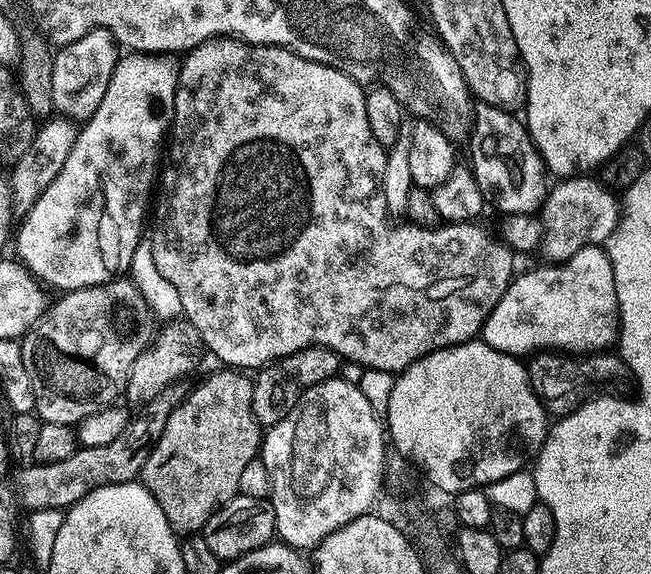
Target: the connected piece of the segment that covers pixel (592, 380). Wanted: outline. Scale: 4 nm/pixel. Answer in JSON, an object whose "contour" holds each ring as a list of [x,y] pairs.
{"contour":[[[541,350],[529,355],[526,360],[528,377],[532,388],[553,417],[569,416],[589,399],[597,390],[626,376],[624,361],[612,350],[601,350],[587,354],[569,354],[559,350]]]}

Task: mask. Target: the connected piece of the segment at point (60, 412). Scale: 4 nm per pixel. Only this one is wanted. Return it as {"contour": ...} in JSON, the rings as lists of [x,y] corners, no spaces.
{"contour":[[[117,278],[110,280],[106,284],[95,284],[89,288],[73,288],[65,291],[64,296],[56,305],[49,307],[41,316],[36,325],[27,332],[20,340],[20,349],[22,350],[22,362],[26,362],[26,374],[30,374],[30,382],[34,386],[34,398],[36,399],[35,413],[40,417],[41,421],[46,424],[71,424],[73,426],[85,420],[90,414],[94,414],[103,408],[113,407],[117,403],[116,400],[125,395],[128,379],[130,378],[130,370],[134,366],[134,362],[138,362],[138,358],[144,351],[151,347],[153,341],[158,335],[158,321],[152,314],[152,307],[146,302],[146,298],[142,298],[142,294],[128,278]]]}

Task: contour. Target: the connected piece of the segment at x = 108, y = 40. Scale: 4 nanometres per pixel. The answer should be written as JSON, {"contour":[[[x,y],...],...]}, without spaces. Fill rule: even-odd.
{"contour":[[[94,28],[82,34],[78,42],[65,44],[57,52],[60,53],[52,56],[52,107],[63,117],[73,118],[78,122],[87,121],[94,114],[94,110],[98,110],[102,97],[106,95],[106,86],[110,86],[110,78],[116,69],[116,38],[104,28]]]}

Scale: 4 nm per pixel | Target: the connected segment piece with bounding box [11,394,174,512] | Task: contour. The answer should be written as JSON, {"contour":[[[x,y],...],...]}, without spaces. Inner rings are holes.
{"contour":[[[165,394],[152,400],[150,403],[143,405],[139,409],[140,412],[131,417],[126,426],[126,430],[122,430],[122,434],[118,434],[118,438],[114,438],[114,442],[109,442],[107,446],[92,446],[90,448],[77,447],[74,454],[70,454],[70,458],[66,458],[62,462],[50,462],[49,464],[31,463],[27,466],[20,466],[15,469],[12,480],[12,492],[16,495],[18,503],[24,507],[24,510],[33,512],[34,510],[54,510],[59,508],[67,510],[73,504],[77,504],[82,498],[86,498],[86,494],[90,494],[90,490],[98,490],[98,486],[114,486],[115,484],[130,484],[139,477],[140,471],[146,466],[146,458],[150,458],[150,450],[156,444],[156,440],[162,434],[162,430],[166,430],[166,422],[170,418],[174,407],[174,400],[171,395]]]}

